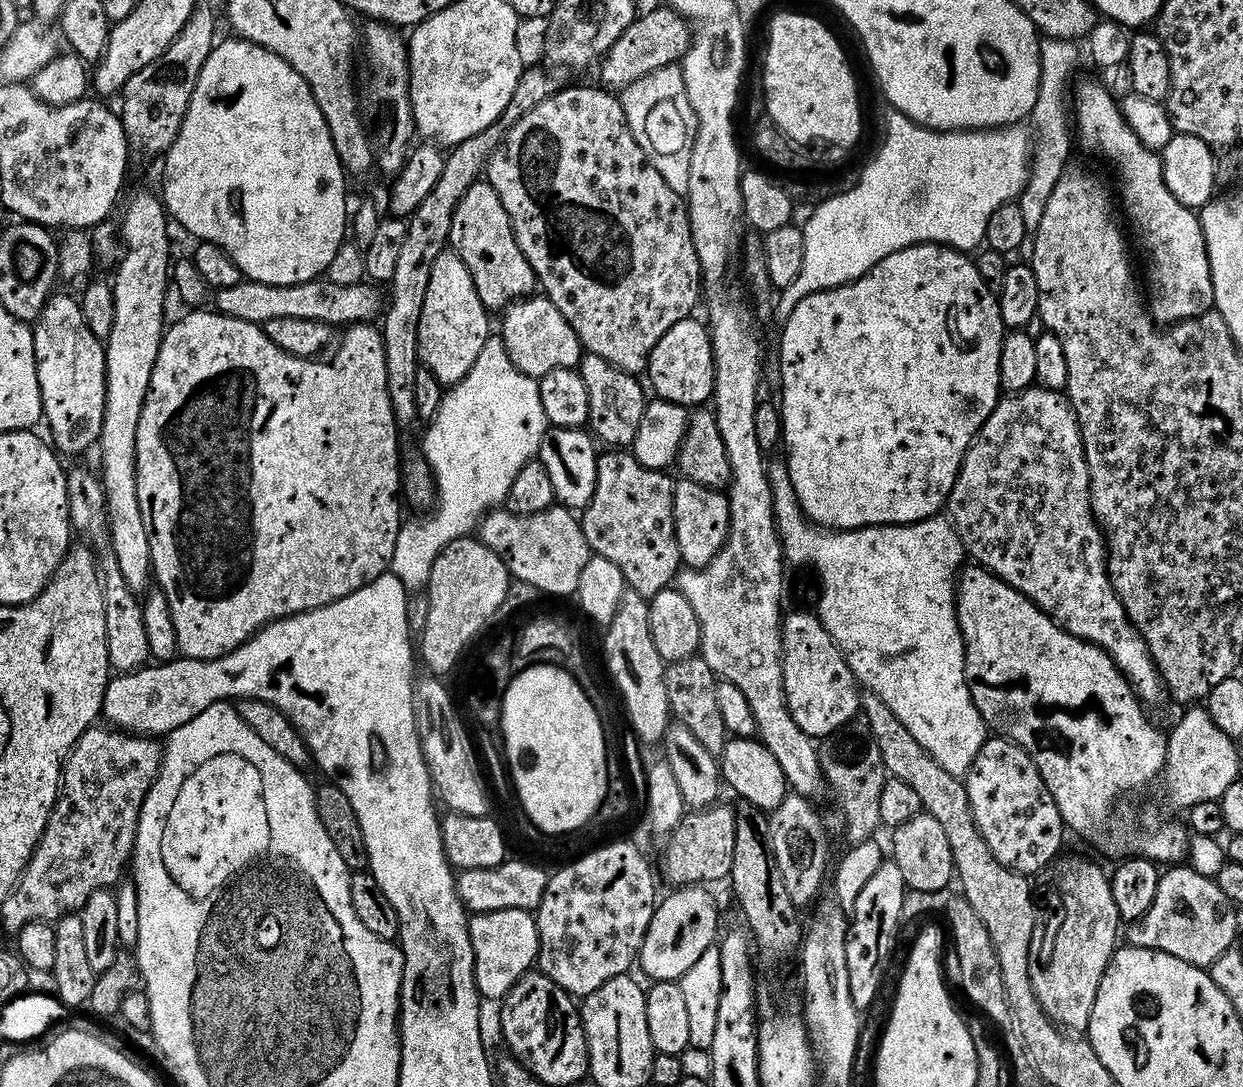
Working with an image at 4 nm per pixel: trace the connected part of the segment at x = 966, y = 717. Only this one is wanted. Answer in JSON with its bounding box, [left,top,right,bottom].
[760,436,990,774]

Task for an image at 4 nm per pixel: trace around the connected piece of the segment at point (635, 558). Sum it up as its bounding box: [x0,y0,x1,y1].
[580,450,682,600]

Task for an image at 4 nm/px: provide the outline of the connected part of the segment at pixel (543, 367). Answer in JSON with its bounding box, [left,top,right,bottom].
[503,294,584,380]

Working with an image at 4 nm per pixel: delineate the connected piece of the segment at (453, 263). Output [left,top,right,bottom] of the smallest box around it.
[418,250,490,386]

